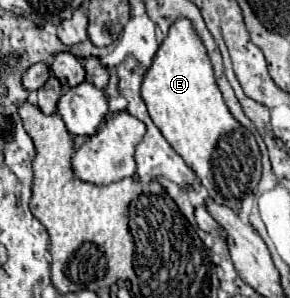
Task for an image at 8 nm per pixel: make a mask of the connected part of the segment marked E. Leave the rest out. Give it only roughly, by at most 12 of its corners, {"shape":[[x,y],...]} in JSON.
{"shape":[[187,17],[141,95],[211,199],[239,209],[261,151]]}

